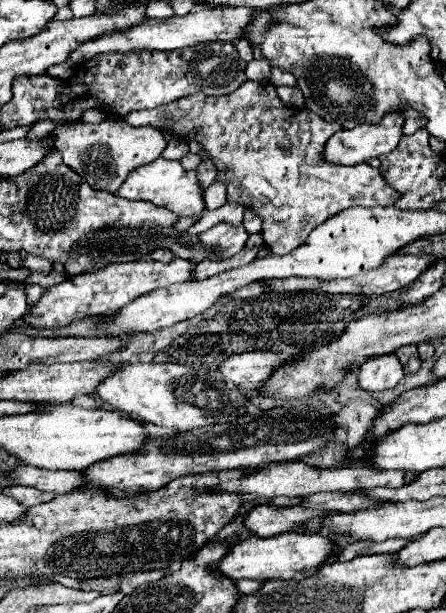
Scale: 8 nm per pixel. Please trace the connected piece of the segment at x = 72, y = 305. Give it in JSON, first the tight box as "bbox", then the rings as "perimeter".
{"bbox":[23,258,195,328],"perimeter":[[[175,258],[169,264],[155,262],[155,260],[137,260],[137,262],[113,264],[101,270],[69,276],[61,284],[47,288],[41,300],[33,304],[31,310],[23,316],[23,322],[25,326],[31,326],[31,328],[63,328],[81,318],[113,314],[113,310],[121,310],[121,306],[127,306],[129,302],[133,302],[133,298],[139,298],[141,294],[149,294],[157,288],[171,286],[175,282],[187,282],[193,270],[195,270],[193,262]]]}

